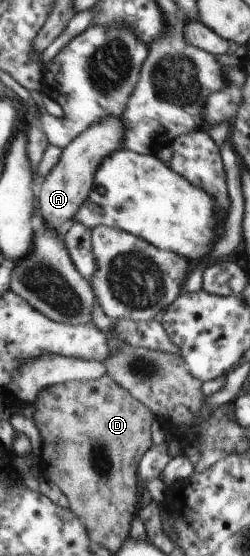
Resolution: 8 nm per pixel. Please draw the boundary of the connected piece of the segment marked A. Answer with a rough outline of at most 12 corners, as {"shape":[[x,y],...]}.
{"shape":[[117,117],[85,129],[36,188],[42,223],[74,221],[105,157],[123,148]]}

